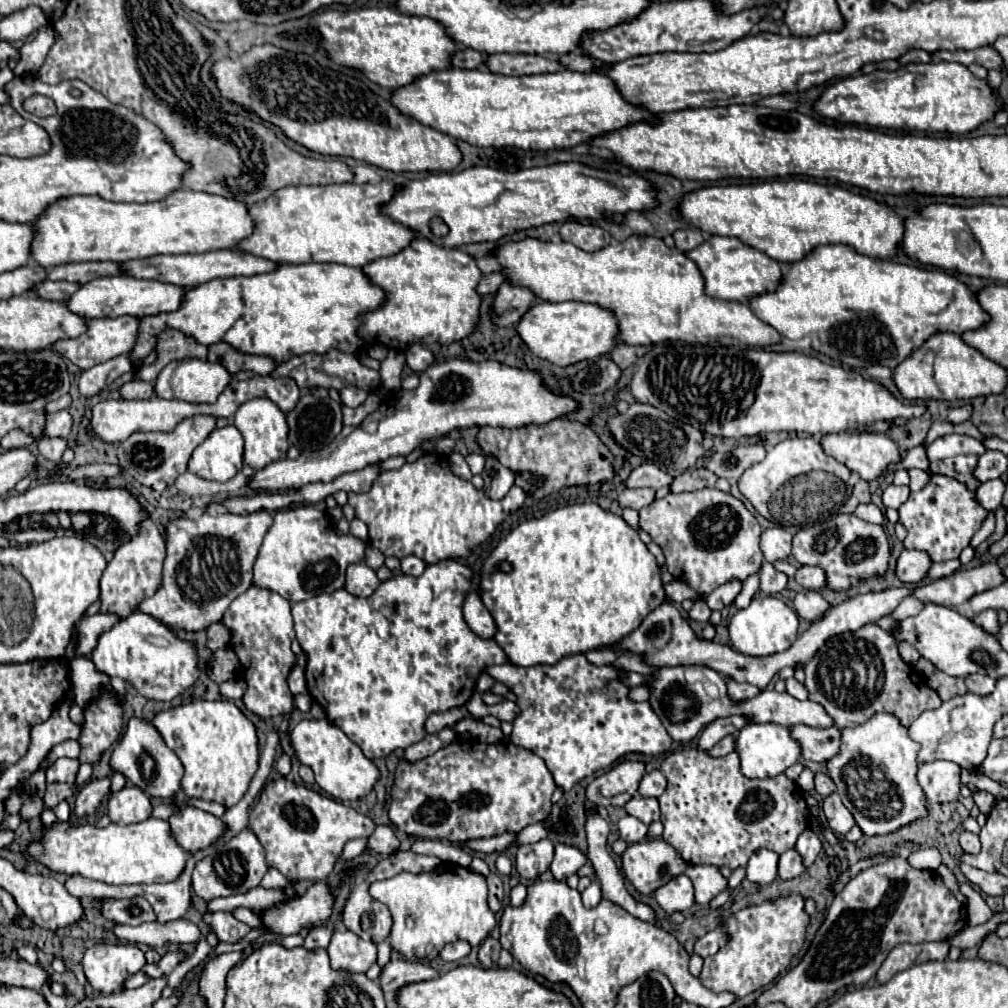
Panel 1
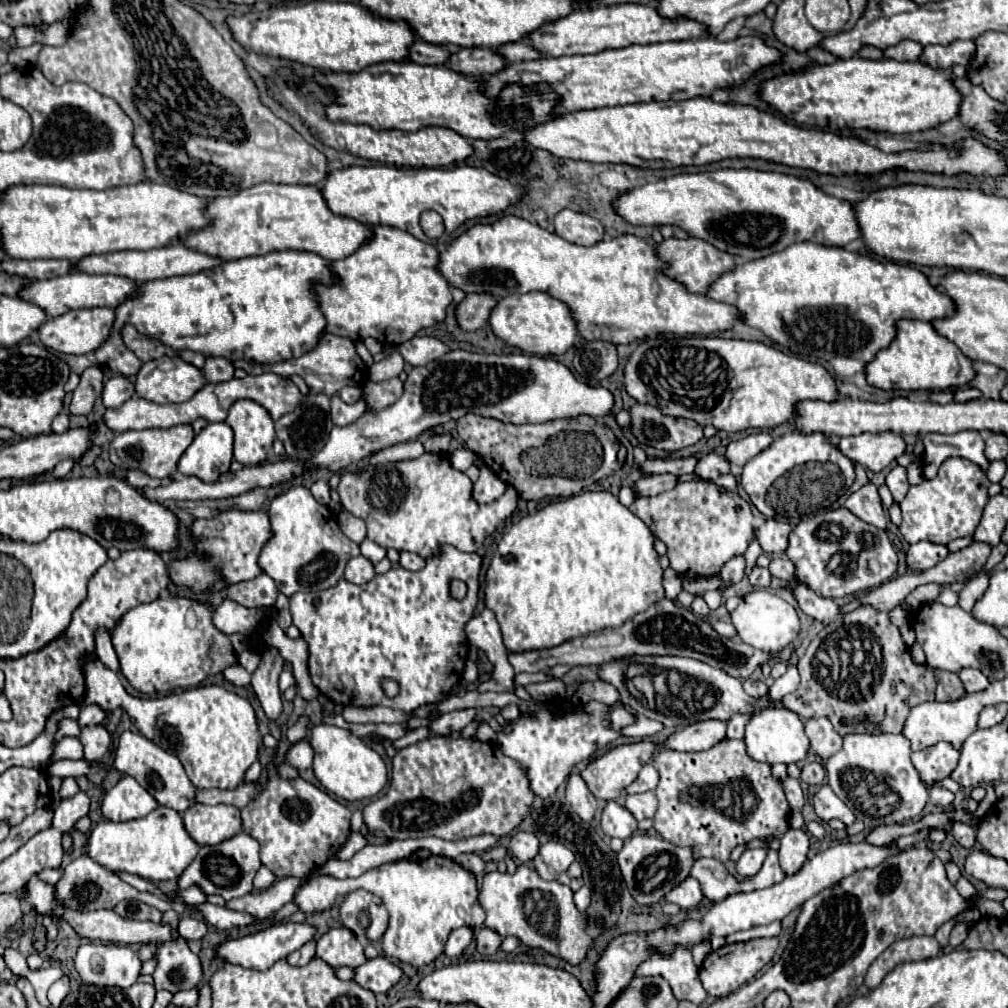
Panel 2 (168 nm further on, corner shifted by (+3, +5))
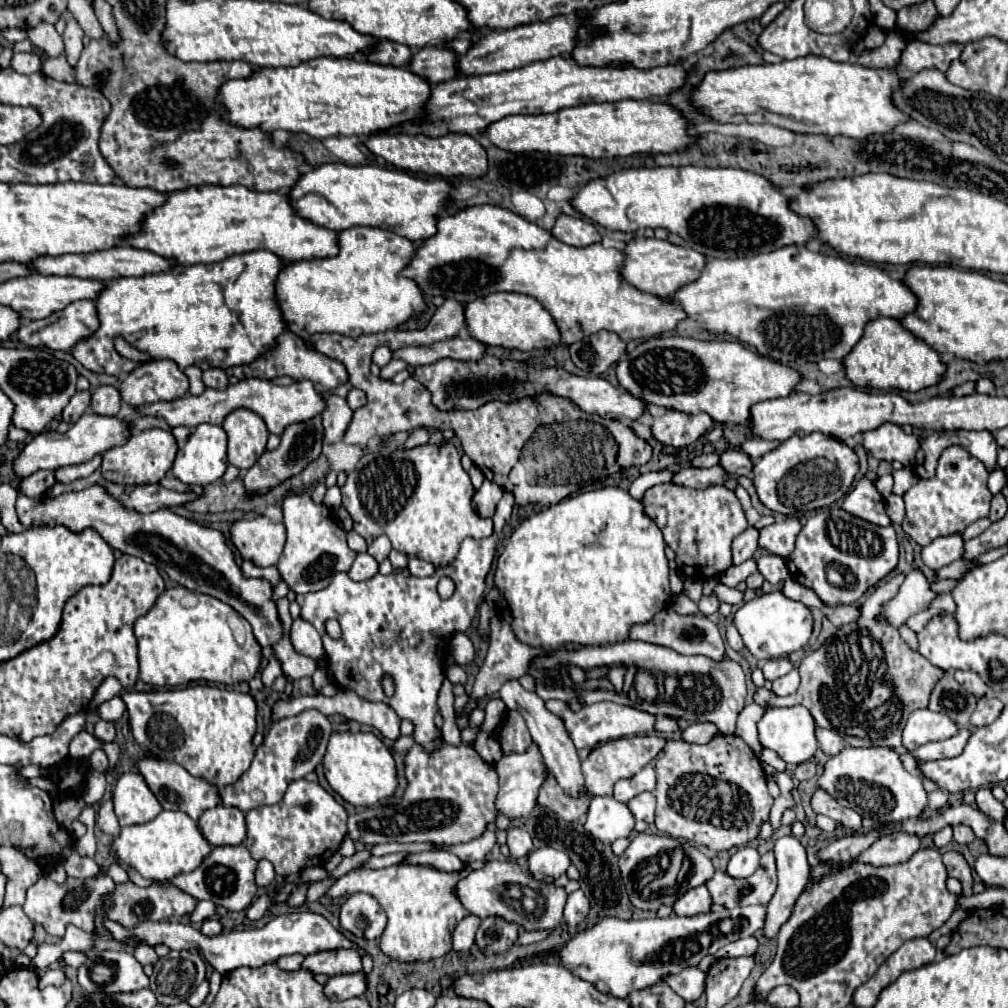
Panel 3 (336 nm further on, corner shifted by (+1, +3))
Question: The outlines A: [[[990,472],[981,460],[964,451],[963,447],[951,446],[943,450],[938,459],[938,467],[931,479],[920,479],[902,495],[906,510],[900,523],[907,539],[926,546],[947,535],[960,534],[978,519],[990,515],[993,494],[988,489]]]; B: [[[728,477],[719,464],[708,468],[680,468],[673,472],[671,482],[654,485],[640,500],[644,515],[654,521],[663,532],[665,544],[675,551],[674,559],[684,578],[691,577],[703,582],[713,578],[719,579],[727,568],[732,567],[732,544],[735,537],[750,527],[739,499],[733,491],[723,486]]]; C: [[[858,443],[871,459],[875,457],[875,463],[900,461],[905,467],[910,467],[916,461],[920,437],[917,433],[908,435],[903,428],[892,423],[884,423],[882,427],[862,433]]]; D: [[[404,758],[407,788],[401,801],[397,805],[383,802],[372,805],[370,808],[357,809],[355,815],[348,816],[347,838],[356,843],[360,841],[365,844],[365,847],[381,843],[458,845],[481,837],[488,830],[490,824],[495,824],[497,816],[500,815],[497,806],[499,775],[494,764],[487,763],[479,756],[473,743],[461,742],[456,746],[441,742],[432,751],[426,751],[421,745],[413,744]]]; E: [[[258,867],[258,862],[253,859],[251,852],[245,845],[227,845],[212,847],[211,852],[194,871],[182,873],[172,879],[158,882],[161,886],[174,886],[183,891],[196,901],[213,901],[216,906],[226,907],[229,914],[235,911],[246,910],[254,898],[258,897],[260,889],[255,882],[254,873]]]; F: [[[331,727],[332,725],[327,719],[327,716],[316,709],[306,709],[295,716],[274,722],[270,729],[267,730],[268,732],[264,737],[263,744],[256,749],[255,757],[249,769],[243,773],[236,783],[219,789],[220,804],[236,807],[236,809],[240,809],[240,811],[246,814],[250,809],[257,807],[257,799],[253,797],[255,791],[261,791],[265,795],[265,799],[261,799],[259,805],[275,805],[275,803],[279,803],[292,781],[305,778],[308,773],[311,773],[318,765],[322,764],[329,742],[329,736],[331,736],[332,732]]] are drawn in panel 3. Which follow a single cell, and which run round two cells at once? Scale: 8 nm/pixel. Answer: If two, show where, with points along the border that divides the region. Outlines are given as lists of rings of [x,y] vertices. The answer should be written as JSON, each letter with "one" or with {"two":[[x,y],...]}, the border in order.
{"A":"one","B":{"two":[[669,482],[694,488],[705,488],[714,484],[722,485]]},"C":"one","D":"one","E":"one","F":"one"}

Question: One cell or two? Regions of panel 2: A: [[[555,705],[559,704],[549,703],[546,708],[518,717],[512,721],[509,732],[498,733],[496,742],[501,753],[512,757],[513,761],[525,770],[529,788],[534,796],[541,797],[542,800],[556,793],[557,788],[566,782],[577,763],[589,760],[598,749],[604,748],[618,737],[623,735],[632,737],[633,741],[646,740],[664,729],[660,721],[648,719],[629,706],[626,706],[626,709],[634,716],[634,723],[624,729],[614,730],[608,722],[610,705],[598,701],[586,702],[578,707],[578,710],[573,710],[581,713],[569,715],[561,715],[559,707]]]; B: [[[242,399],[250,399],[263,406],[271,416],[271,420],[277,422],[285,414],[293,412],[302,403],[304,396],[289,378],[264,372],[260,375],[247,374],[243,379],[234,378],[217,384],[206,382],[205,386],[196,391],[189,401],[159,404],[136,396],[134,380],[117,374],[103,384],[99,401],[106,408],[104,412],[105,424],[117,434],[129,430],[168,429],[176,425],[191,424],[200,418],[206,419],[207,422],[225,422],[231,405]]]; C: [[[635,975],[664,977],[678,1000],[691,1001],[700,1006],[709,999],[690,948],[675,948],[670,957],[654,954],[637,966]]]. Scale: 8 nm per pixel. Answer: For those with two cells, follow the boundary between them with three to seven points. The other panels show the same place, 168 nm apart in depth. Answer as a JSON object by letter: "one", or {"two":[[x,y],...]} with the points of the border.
{"A":"one","B":{"two":[[135,396],[131,396],[118,406],[106,409]]},"C":"one"}

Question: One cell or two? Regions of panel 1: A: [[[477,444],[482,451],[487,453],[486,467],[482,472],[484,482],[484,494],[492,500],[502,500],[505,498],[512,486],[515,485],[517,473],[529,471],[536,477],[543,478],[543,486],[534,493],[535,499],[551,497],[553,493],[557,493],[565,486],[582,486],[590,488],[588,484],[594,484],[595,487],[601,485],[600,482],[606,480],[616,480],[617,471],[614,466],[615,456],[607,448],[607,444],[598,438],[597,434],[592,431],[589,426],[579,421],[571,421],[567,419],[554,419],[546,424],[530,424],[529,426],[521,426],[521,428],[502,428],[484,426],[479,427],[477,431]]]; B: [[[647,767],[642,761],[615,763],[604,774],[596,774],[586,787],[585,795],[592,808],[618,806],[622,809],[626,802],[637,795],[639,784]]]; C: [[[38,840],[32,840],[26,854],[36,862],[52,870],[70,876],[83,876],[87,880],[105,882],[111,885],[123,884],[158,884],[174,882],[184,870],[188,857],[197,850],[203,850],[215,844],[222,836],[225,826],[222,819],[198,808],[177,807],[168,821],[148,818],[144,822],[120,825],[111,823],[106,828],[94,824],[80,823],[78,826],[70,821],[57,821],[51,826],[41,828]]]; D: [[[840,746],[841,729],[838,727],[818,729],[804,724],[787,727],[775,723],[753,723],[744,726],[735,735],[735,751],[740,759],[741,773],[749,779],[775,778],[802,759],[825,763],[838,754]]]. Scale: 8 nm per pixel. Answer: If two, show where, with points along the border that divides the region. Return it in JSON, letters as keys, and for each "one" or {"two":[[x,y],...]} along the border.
{"A":{"two":[[487,455],[492,454],[503,465],[516,473]]},"B":"one","C":{"two":[[167,821],[175,841],[185,851],[190,853]]},"D":{"two":[[789,727],[789,733],[798,743],[802,758]]}}

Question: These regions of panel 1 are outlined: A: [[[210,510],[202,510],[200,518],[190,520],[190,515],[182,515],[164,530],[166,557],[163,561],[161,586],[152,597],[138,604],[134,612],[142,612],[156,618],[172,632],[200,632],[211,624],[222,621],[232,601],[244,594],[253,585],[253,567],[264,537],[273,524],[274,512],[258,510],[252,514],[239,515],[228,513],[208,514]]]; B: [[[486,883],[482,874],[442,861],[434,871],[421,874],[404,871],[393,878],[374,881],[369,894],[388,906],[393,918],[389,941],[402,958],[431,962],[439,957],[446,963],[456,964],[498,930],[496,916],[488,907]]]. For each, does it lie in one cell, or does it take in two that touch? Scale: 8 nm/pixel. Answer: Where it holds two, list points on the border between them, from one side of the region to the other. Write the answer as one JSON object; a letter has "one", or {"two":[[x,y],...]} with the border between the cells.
{"A":"one","B":{"two":[[472,949],[463,939],[458,939],[448,942],[438,952],[439,956]]}}

